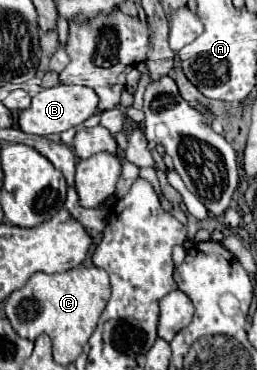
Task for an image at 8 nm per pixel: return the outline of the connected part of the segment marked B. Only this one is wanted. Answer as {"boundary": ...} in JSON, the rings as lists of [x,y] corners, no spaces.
{"boundary":[[[55,85],[49,89],[39,91],[33,97],[33,103],[29,109],[21,111],[17,117],[17,125],[23,133],[29,135],[53,135],[53,133],[63,133],[71,127],[81,125],[85,119],[89,119],[97,111],[97,95],[89,87],[79,87],[79,85]]]}

